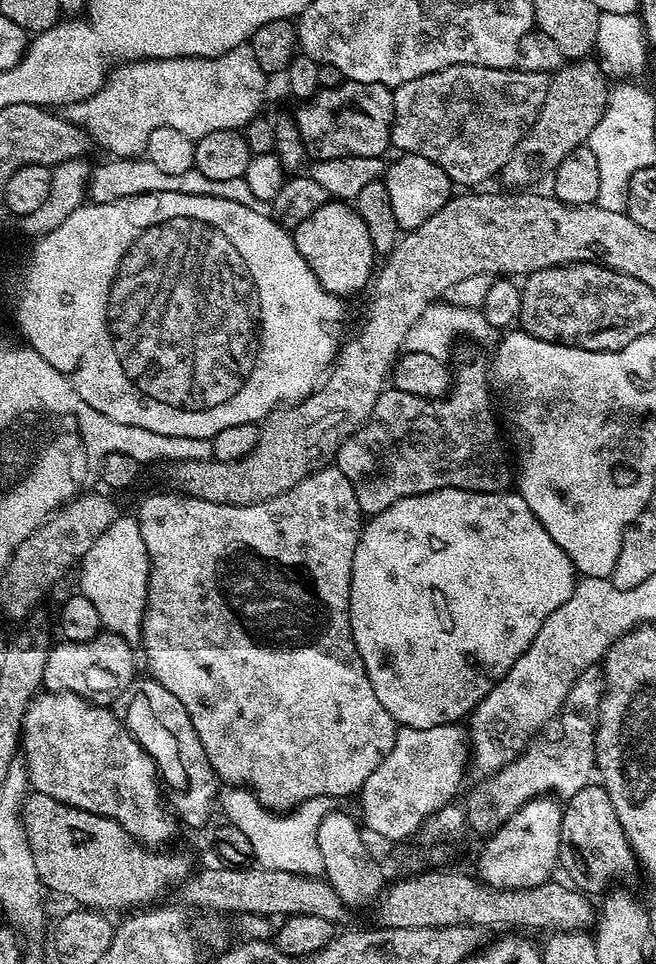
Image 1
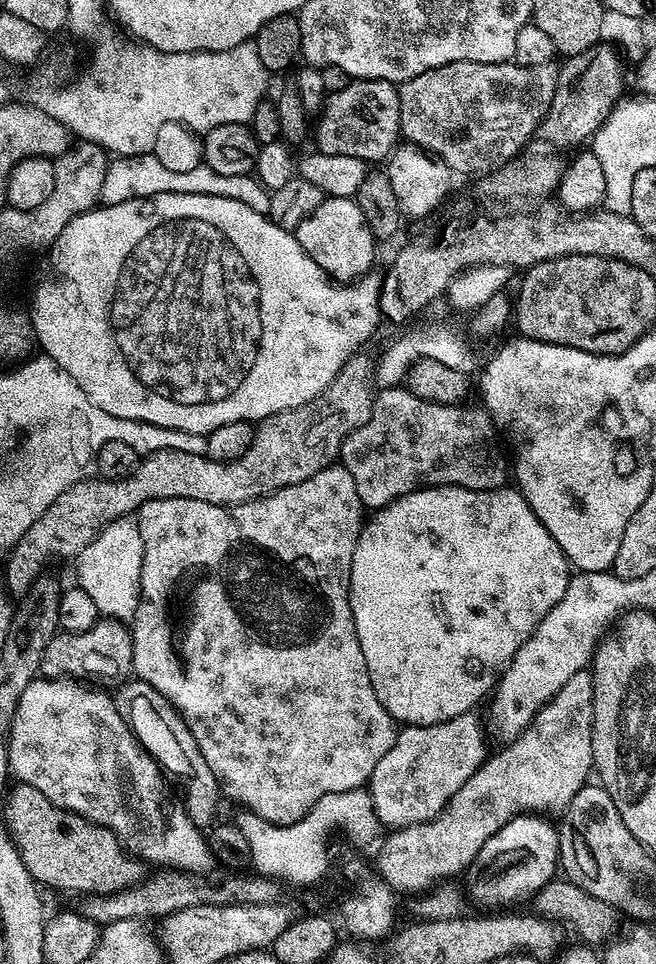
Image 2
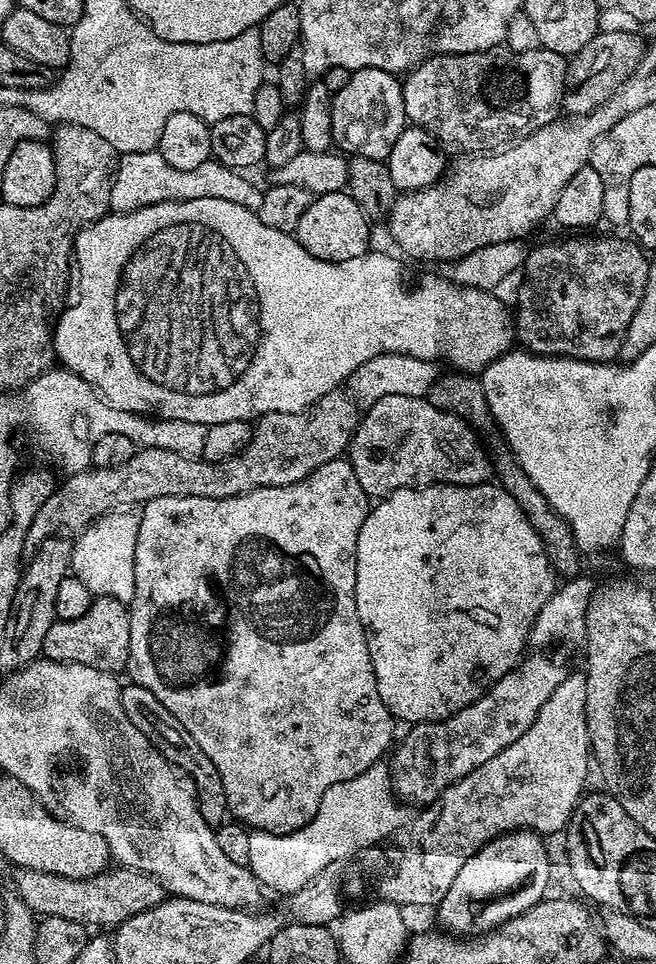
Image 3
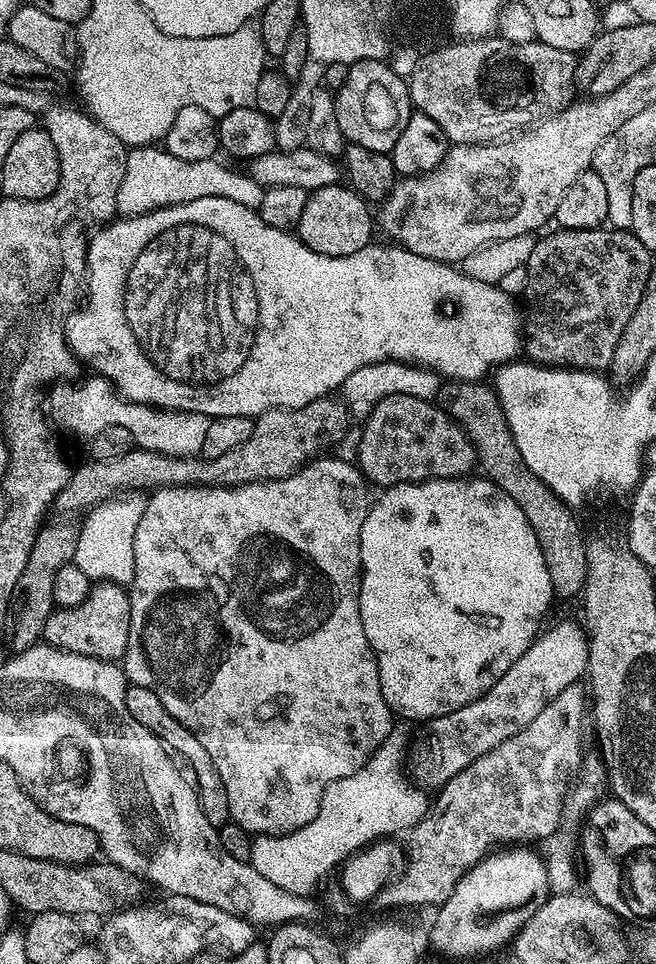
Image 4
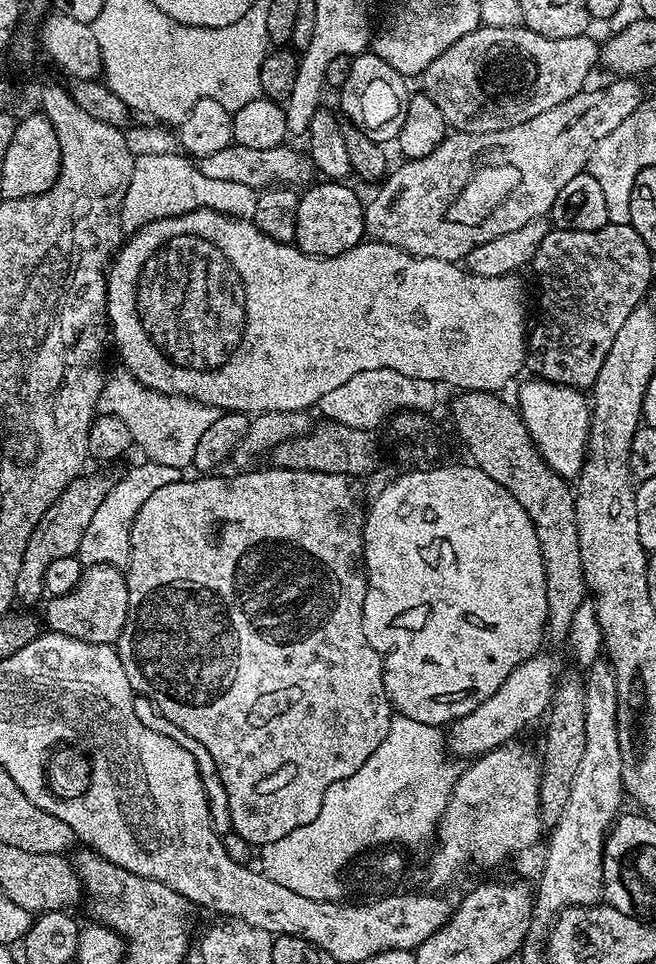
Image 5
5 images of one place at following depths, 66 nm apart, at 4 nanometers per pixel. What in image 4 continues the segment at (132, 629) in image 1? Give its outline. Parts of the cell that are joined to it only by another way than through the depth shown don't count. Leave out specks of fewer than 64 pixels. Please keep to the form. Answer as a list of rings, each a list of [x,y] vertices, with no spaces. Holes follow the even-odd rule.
[[[129,490],[108,497],[100,504],[87,509],[84,521],[79,521],[78,546],[74,550],[72,563],[94,582],[131,585],[134,578],[134,534],[138,522],[146,514],[148,496],[140,490]]]

